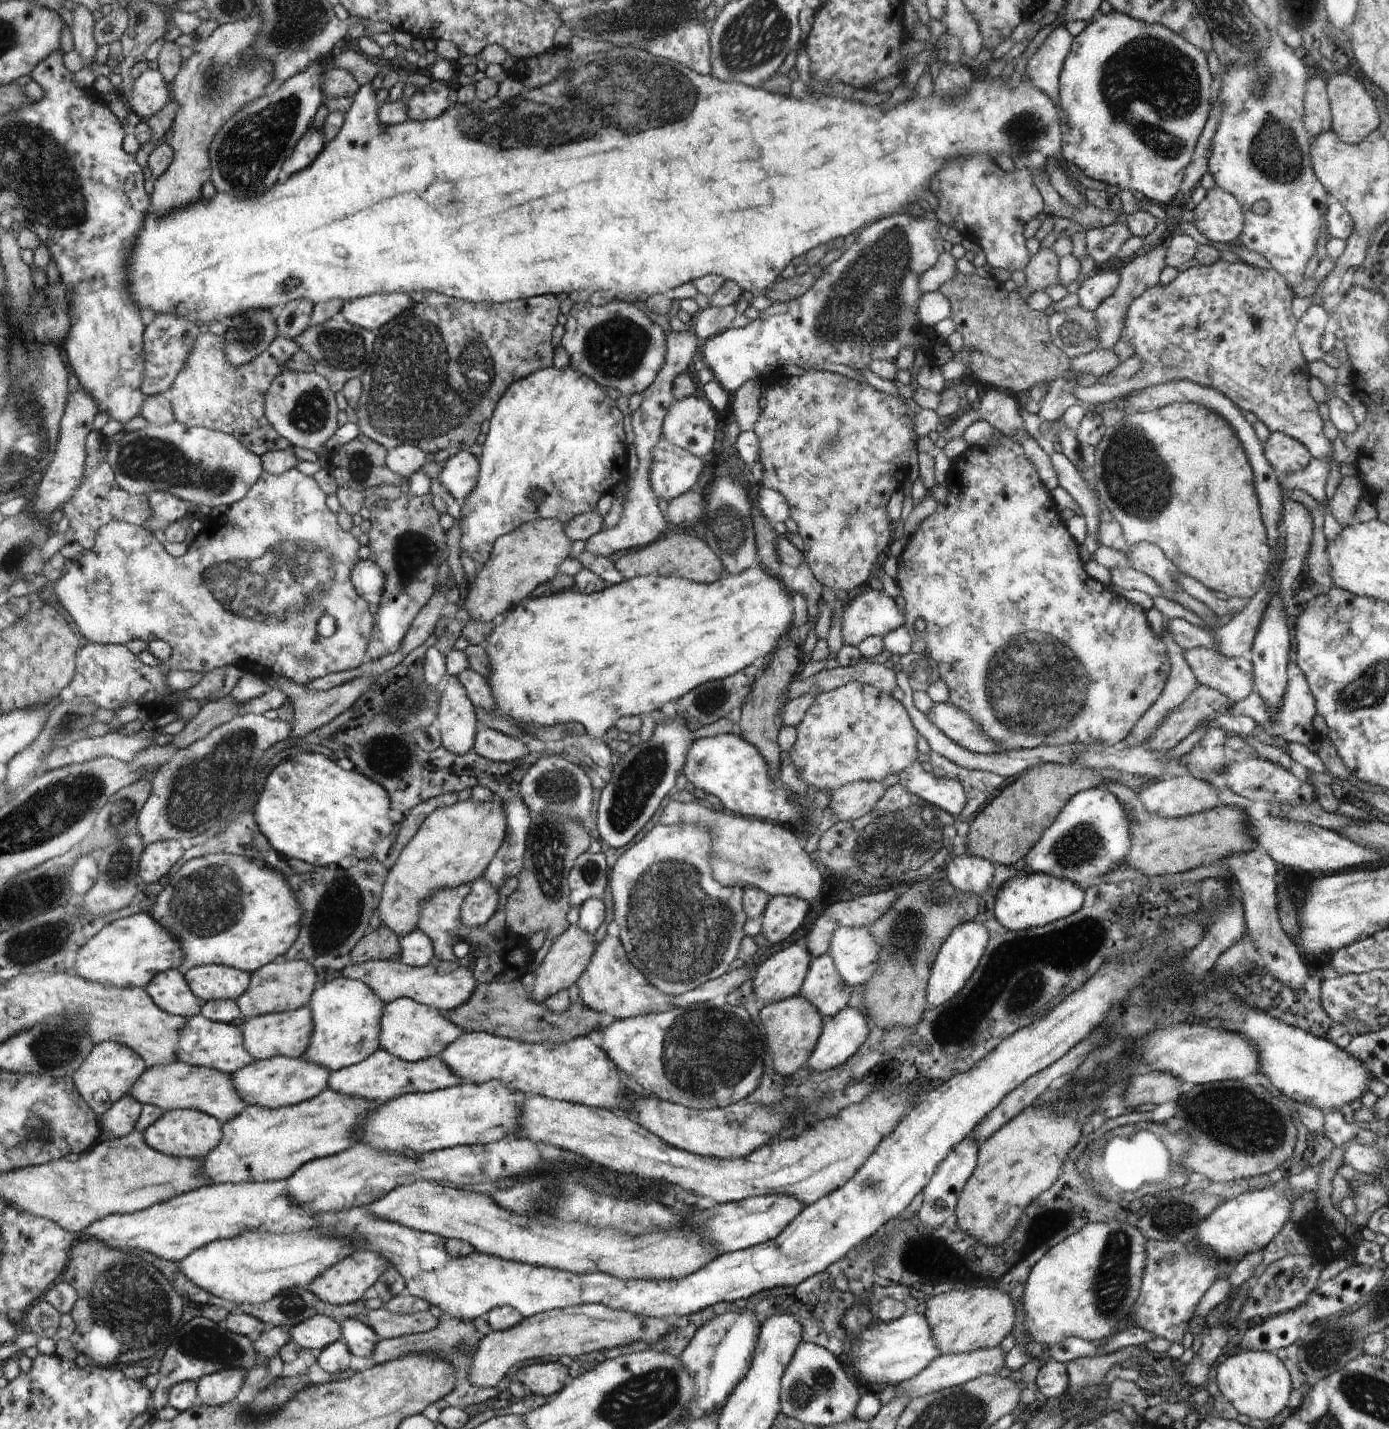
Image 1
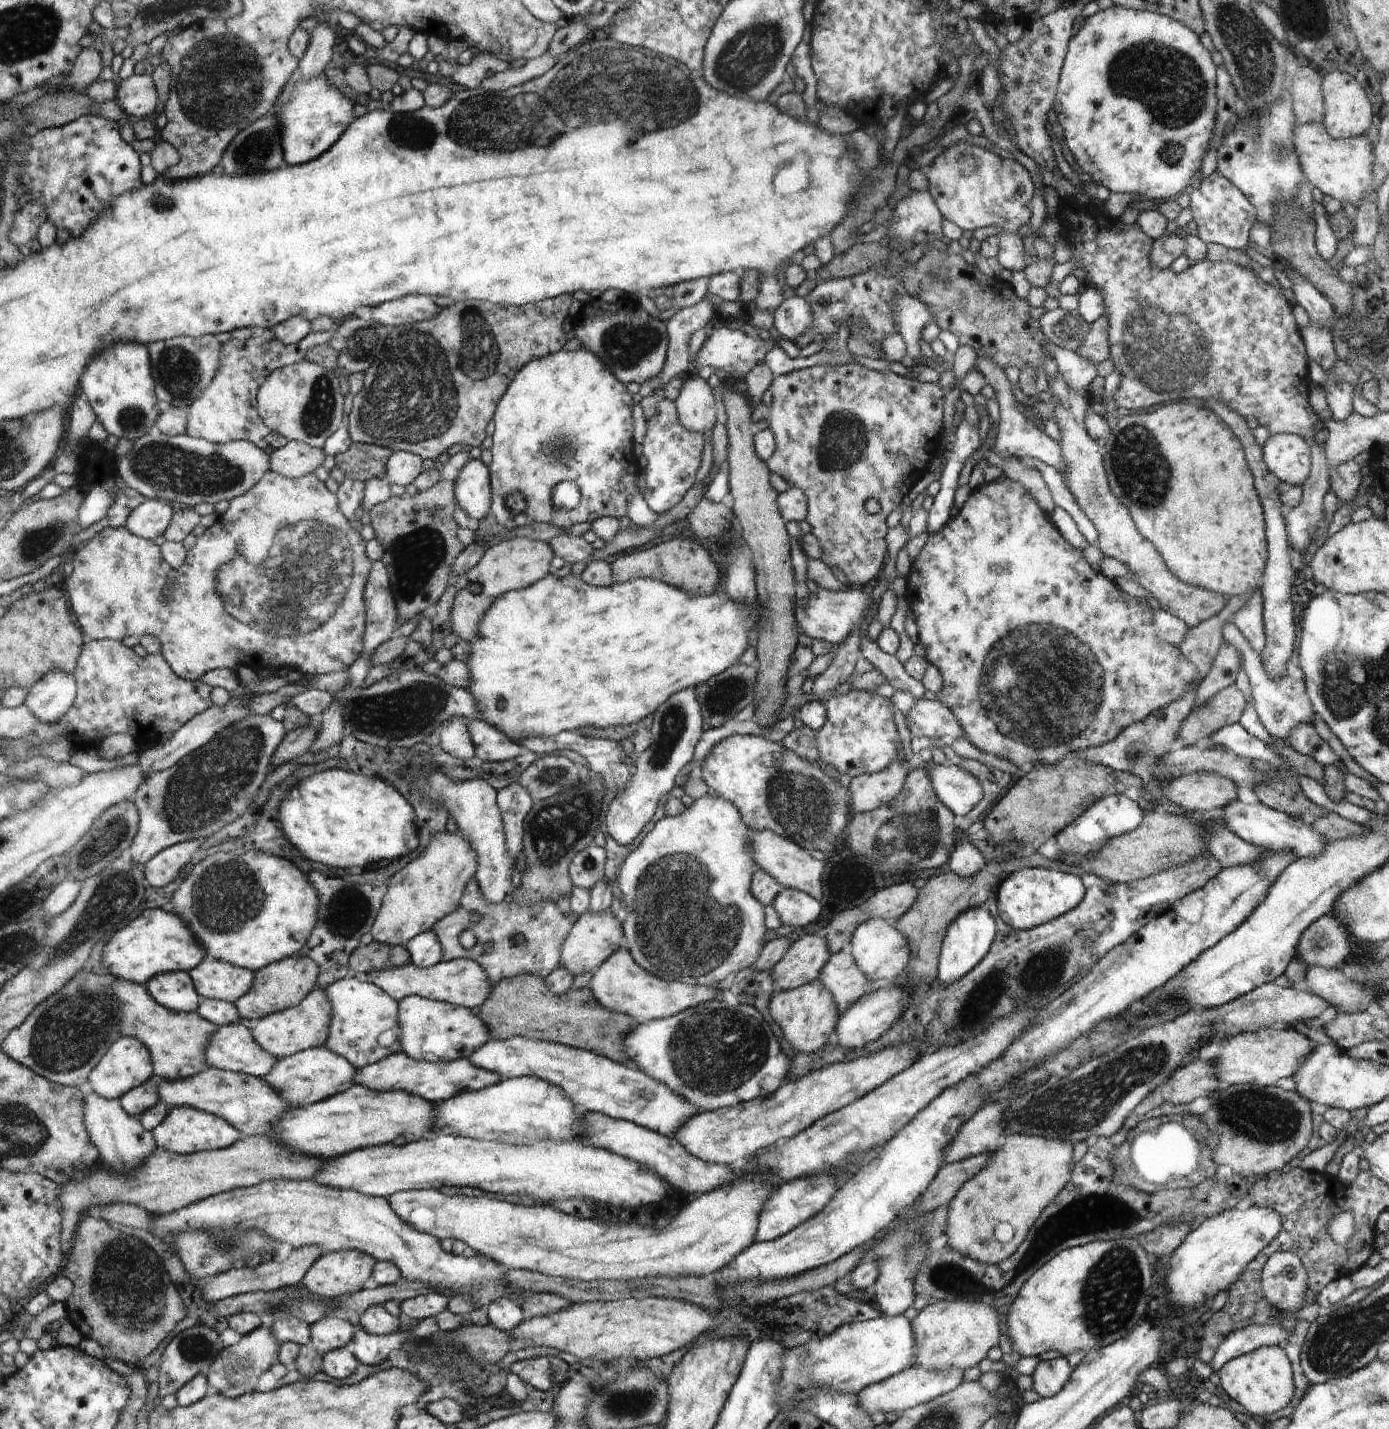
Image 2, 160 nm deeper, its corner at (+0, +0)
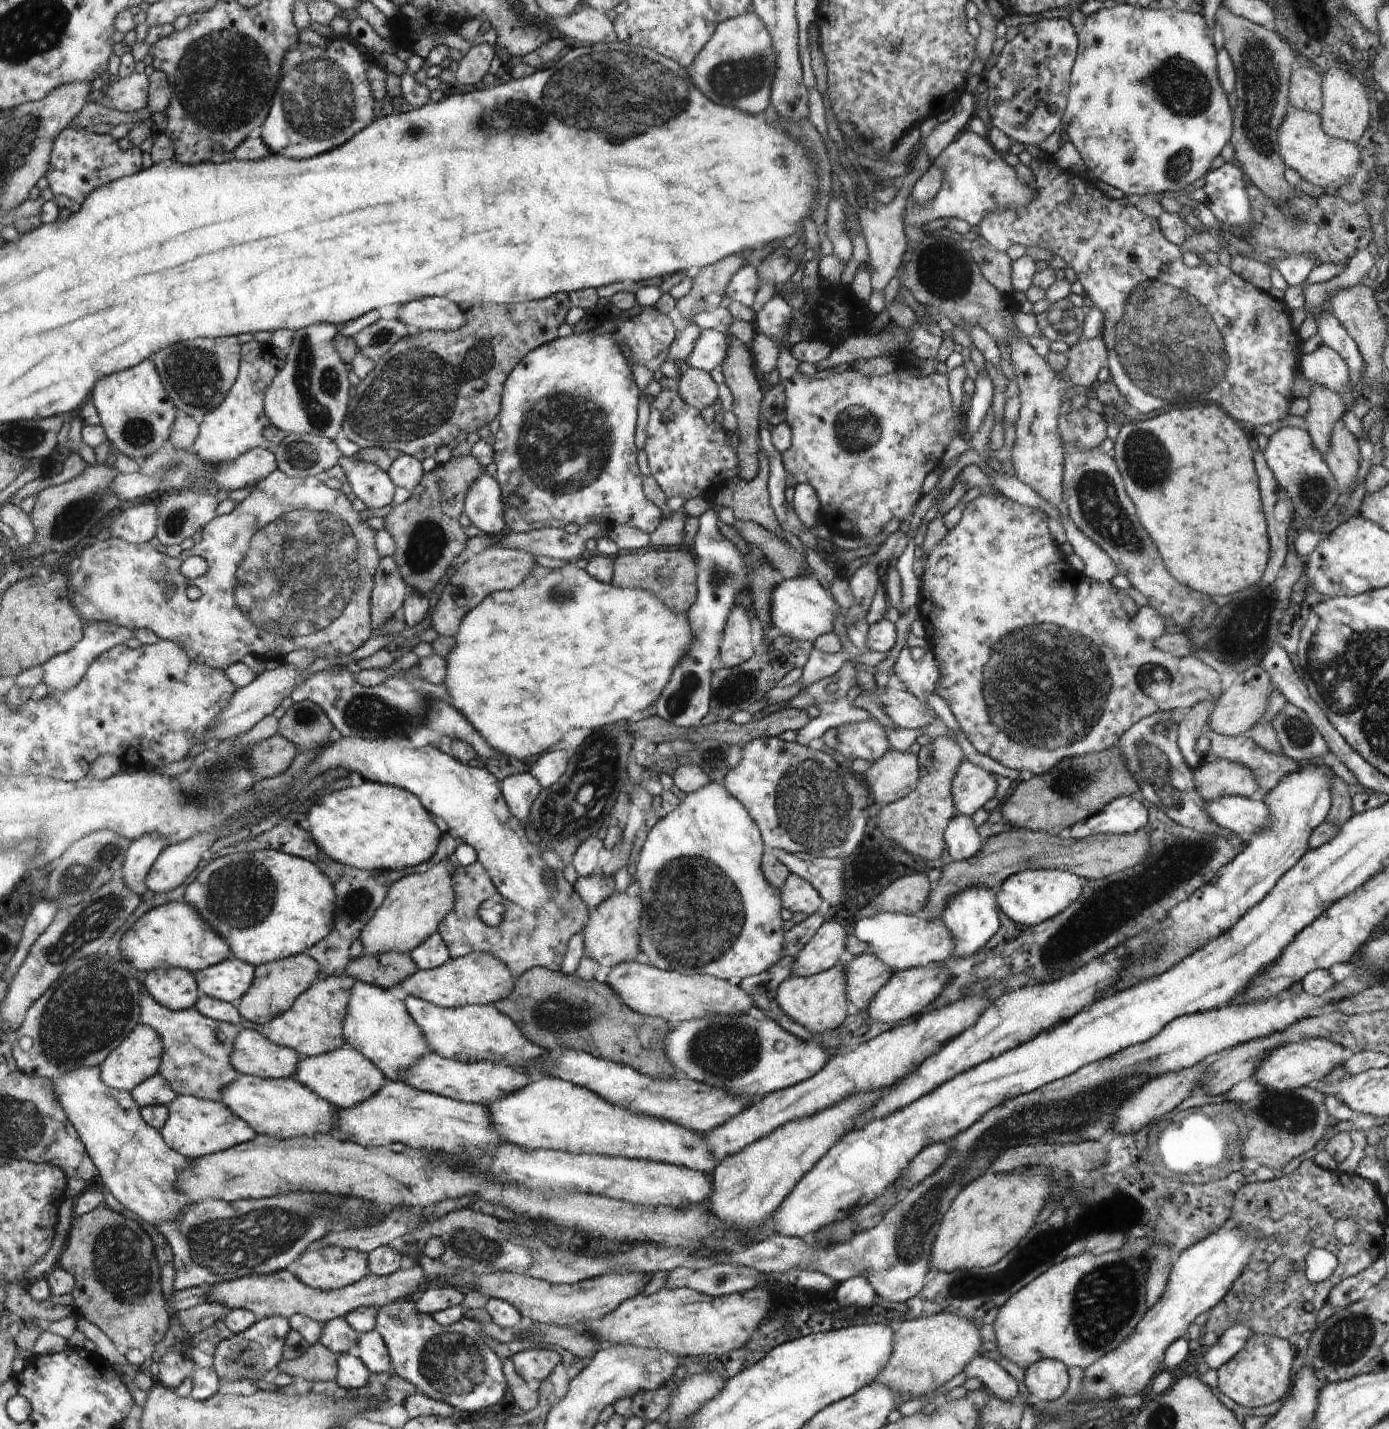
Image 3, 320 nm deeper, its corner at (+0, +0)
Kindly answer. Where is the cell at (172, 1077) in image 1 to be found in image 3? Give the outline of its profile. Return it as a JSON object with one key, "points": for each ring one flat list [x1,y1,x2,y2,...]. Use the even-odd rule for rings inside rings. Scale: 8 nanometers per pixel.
{"points":[[239,1074,234,1083,223,1089,223,1098,220,1101,251,1125,257,1134,277,1139,330,1135,341,1122,340,1108,294,1077,263,1079]]}

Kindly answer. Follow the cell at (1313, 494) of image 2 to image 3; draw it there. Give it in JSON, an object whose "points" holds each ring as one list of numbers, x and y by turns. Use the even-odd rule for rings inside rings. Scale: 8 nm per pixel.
{"points":[[1315,383,1312,384,1313,388,1308,396,1309,408,1304,419,1306,431,1312,439,1314,448,1324,456,1329,449,1333,426,1348,410,1344,399,1339,394]]}

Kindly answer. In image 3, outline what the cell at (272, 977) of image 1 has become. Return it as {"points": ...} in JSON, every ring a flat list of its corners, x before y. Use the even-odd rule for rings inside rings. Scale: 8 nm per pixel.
{"points":[[304,953,264,963,255,967,255,980,246,995,238,1001,236,1007,246,1020,264,1026,283,1012,290,1010,294,1002,310,988,318,974,318,962]]}

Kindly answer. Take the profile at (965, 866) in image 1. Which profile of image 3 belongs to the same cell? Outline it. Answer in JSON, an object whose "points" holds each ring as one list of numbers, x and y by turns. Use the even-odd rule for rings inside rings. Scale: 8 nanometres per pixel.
{"points":[[958,815,947,824,943,839,952,861,969,859,982,848,977,827,971,815]]}

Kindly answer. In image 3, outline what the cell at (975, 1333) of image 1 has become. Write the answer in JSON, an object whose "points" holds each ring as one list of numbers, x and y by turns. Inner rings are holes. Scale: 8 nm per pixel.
{"points":[[941,1312,919,1319,906,1320,894,1333,893,1352,872,1383,897,1393,898,1408,907,1400,924,1397,940,1389,945,1382,963,1372,964,1366,979,1354,983,1334,969,1319,954,1313]]}

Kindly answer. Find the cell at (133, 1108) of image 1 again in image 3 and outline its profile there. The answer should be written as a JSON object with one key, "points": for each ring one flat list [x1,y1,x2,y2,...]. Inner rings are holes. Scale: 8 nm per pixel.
{"points":[[161,1072,134,1089,133,1095,142,1109,156,1105,170,1105,178,1098,176,1089]]}

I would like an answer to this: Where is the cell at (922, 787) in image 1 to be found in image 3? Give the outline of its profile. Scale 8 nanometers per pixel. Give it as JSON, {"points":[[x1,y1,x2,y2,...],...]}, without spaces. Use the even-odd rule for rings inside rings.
{"points":[[970,761,957,769,953,779,953,800,960,815,973,815,982,808,997,791,995,776]]}

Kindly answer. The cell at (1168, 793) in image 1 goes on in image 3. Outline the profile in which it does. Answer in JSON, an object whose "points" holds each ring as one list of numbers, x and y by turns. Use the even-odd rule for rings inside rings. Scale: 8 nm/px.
{"points":[[1206,759,1193,770,1196,790,1205,800,1221,796,1250,796,1259,790,1259,778,1250,767,1228,759]]}

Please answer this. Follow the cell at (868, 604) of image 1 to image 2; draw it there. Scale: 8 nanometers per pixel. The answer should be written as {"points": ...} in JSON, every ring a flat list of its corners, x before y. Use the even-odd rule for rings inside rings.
{"points":[[853,587,847,590,830,591,818,588,816,594,810,593,804,600,797,600,797,630,809,635,812,639,824,640,833,645,842,644,848,634,860,624,860,620,868,614,874,617,877,610,874,605,876,602,871,593,866,593,861,589]]}

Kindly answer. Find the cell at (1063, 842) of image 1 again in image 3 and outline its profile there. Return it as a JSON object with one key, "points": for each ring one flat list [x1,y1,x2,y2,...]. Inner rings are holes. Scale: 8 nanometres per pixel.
{"points":[[1121,796,1090,819,1076,823,1071,827,1071,836,1074,839,1083,839,1098,833,1134,834,1136,830,1144,830,1146,822,1148,810,1142,803,1130,796]]}

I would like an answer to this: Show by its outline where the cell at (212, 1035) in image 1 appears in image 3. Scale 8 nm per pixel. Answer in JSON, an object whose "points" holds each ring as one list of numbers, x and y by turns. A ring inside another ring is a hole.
{"points":[[253,1029,239,1032,233,1047,232,1064,242,1075,263,1079,287,1079,299,1068,302,1054,277,1045]]}

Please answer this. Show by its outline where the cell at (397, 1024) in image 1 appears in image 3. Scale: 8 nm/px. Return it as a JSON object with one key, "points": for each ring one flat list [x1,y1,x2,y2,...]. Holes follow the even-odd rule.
{"points":[[408,995,407,1011,419,1024,427,1043,434,1053,455,1061,490,1061,502,1063,518,1071,530,1069,533,1065,544,1063,551,1052,529,1041,519,1026,494,1005,466,1005,463,1007,441,1007,420,997]]}

